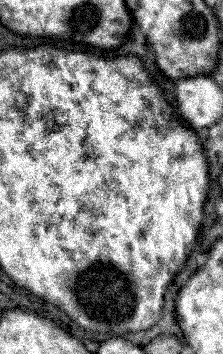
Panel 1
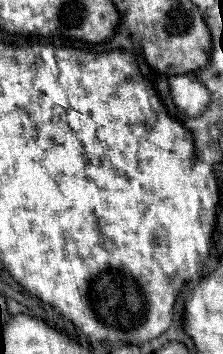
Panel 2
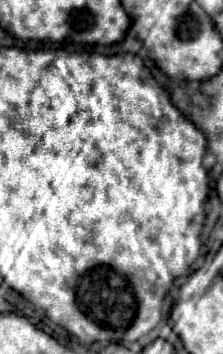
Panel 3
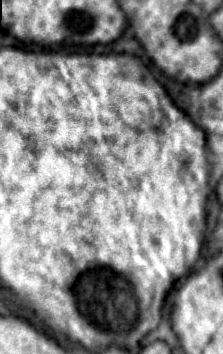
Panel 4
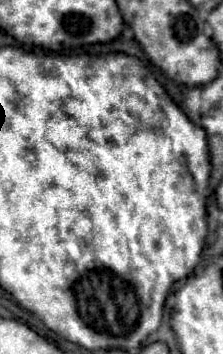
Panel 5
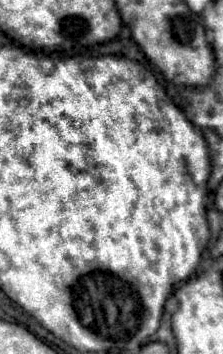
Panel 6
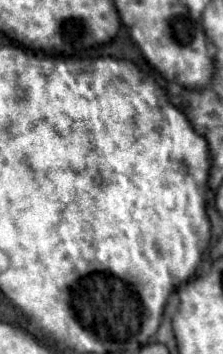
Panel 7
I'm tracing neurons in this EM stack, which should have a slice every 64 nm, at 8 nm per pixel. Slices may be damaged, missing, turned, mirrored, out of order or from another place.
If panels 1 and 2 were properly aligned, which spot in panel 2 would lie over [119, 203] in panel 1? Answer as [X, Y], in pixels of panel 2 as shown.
[130, 208]

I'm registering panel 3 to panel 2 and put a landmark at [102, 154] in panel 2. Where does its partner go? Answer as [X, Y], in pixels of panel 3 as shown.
[91, 149]

